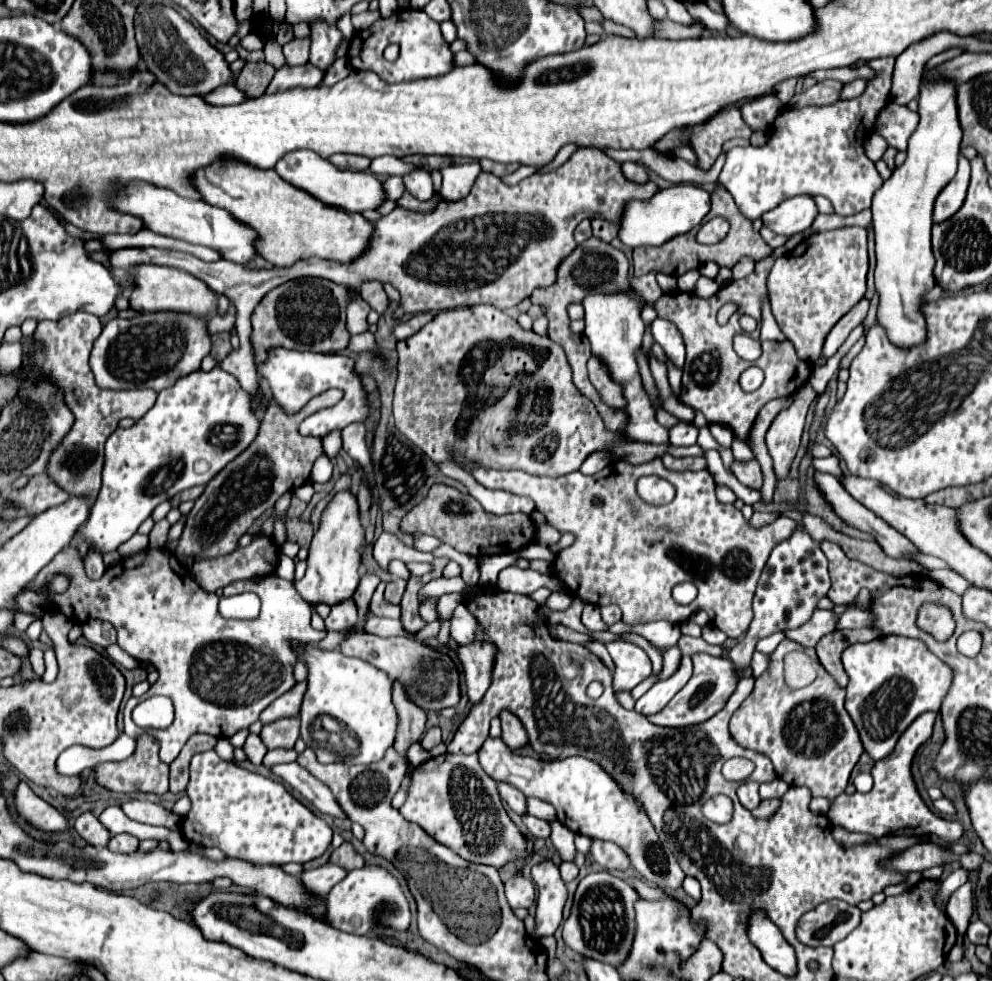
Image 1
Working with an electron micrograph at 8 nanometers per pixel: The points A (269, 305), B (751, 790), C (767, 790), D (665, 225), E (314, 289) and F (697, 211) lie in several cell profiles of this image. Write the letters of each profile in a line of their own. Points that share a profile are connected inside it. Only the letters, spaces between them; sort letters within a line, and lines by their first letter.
A E
B
C
D F

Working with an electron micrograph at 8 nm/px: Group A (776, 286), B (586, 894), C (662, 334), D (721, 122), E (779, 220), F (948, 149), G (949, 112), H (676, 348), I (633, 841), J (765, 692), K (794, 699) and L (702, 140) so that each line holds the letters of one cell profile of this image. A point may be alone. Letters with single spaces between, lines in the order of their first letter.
A
B
C H
D L
E
F G
I
J K

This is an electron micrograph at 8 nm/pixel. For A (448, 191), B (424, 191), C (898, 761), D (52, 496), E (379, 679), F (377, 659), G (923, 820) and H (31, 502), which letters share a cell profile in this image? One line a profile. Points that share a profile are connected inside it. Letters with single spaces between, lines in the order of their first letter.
A
B
C G
D H
E
F

